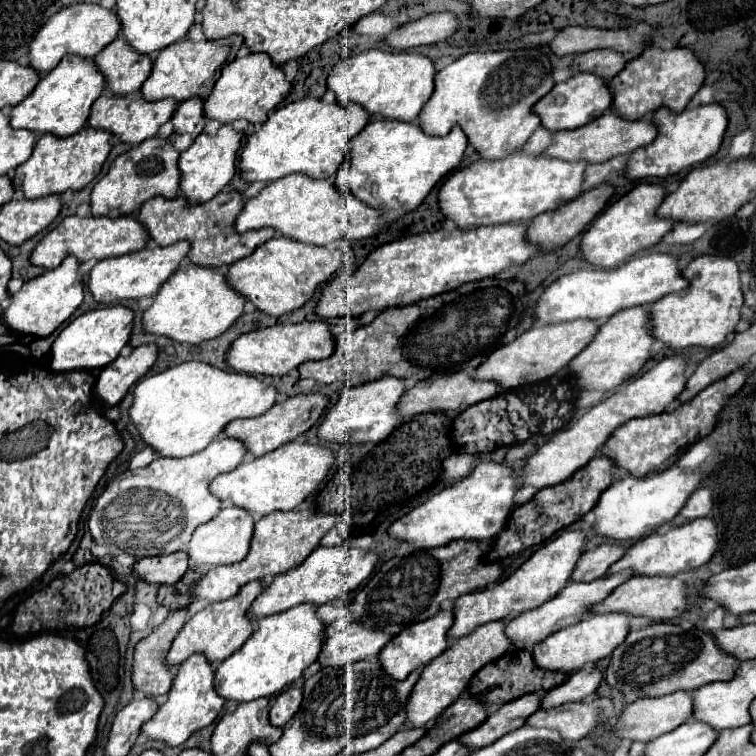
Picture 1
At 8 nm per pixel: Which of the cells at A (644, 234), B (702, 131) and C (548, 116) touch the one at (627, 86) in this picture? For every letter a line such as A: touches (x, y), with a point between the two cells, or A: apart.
A: apart
B: touches (668, 108)
C: touches (611, 93)

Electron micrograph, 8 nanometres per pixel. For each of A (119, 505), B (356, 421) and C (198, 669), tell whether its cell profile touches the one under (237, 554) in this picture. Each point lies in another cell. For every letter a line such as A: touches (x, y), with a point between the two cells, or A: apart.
A: touches (201, 524)
B: apart
C: apart

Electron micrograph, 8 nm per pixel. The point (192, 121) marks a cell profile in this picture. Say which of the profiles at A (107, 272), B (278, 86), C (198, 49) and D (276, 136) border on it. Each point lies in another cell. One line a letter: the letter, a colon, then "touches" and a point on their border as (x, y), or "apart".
A: apart
B: touches (203, 109)
C: touches (192, 97)
D: apart

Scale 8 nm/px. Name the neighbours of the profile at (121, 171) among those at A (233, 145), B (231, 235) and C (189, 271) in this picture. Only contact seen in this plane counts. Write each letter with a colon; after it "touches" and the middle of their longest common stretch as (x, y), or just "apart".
A: touches (180, 173)
B: touches (152, 198)
C: apart

